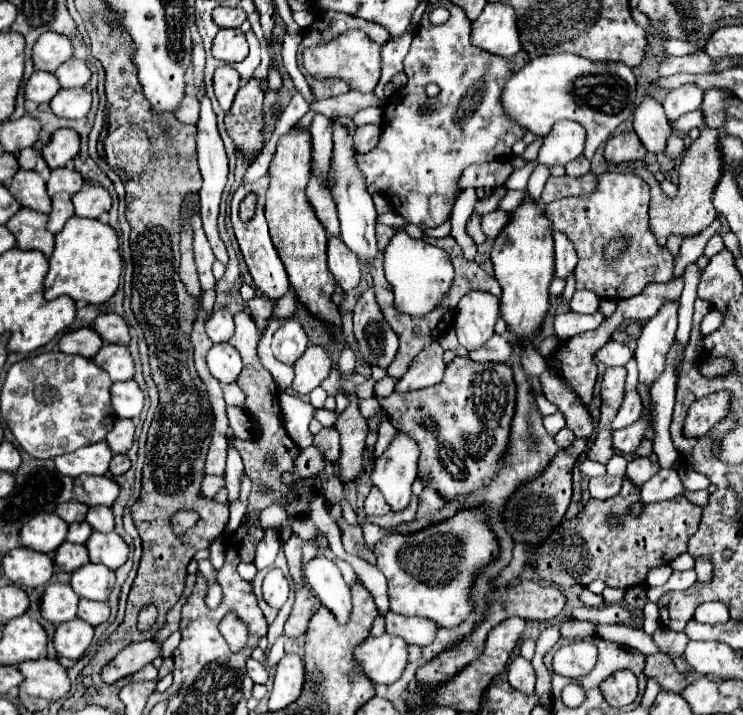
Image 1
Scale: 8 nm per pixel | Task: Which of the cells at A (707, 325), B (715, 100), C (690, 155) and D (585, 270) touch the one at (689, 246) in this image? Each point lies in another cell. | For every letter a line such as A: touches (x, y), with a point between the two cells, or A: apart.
A: apart
B: apart
C: touches (702, 231)
D: touches (673, 268)

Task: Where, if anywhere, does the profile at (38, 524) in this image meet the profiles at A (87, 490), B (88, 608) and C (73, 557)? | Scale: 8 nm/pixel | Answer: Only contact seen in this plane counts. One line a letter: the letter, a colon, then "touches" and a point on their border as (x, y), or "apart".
A: apart
B: apart
C: touches (58, 545)

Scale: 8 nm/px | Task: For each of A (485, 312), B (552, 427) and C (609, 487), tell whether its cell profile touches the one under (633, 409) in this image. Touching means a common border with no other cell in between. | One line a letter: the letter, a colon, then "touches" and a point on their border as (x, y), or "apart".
A: apart
B: apart
C: apart

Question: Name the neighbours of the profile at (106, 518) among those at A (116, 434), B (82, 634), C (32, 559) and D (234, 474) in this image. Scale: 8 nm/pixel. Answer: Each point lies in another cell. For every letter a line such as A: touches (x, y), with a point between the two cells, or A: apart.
A: apart
B: apart
C: apart
D: apart

